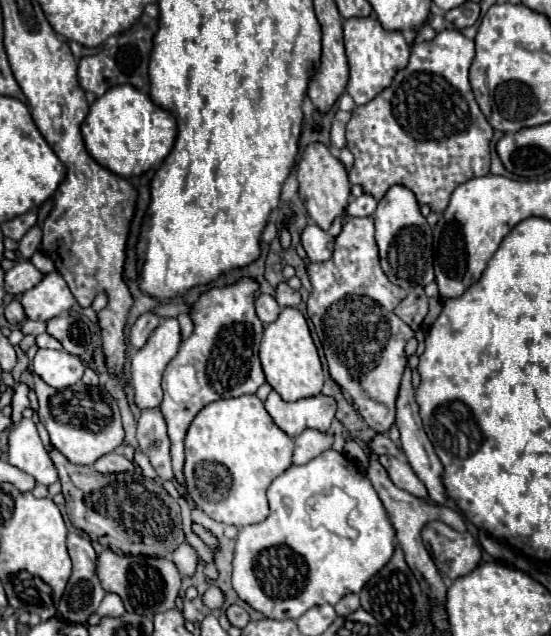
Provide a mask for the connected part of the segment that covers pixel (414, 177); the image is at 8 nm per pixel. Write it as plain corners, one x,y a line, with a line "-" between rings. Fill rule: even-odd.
442,30
434,40
416,44
412,48
408,66
400,70
394,76
394,82
374,100
358,106
346,124
348,150
354,156
350,178
352,184
360,184
362,190
374,196
376,202
382,200
382,196
394,184
402,184
414,192
418,204
428,204
432,212
442,214
450,202
450,194
458,184
476,176
490,174
492,126
488,124
486,116
482,116
468,82
472,60
474,40
466,38
458,30

